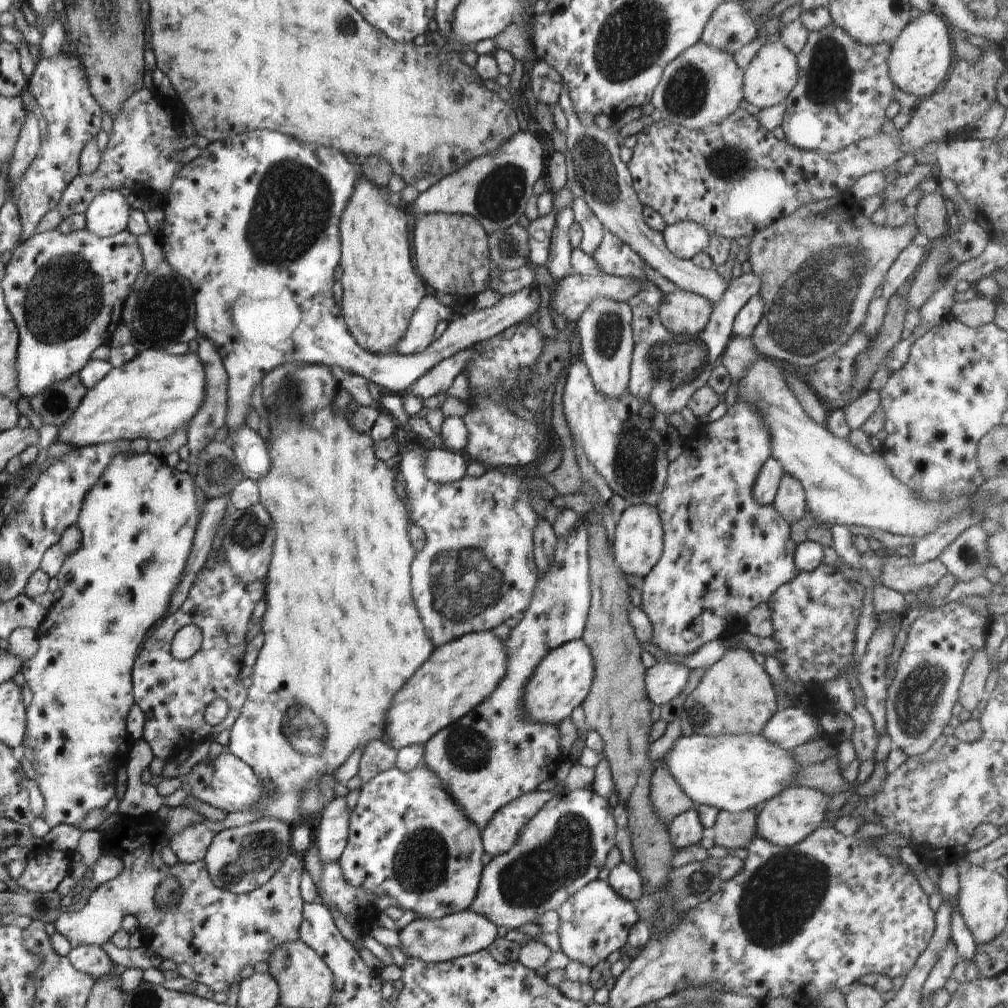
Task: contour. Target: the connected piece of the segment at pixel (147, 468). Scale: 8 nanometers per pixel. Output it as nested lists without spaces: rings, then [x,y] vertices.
[[[131,451],[122,452],[114,458],[114,468],[106,472],[106,480],[86,496],[86,508],[82,509],[82,524],[76,524],[80,529],[82,538],[81,545],[76,552],[69,554],[62,563],[58,574],[58,588],[62,590],[62,597],[49,608],[40,628],[44,630],[41,638],[38,638],[39,647],[37,653],[26,662],[21,664],[21,672],[24,675],[28,686],[32,691],[32,701],[28,710],[28,731],[26,731],[25,748],[28,747],[34,754],[34,761],[31,762],[35,772],[36,780],[33,784],[38,785],[38,790],[44,796],[45,805],[41,818],[46,821],[50,828],[60,823],[76,826],[90,810],[105,808],[108,801],[114,797],[114,764],[118,754],[128,752],[131,746],[122,746],[120,738],[124,734],[124,718],[128,718],[133,704],[133,679],[132,668],[140,652],[140,646],[146,640],[148,632],[162,620],[167,614],[170,597],[185,571],[186,561],[192,548],[195,530],[199,521],[200,510],[197,505],[197,496],[193,489],[194,481],[188,473],[178,471],[174,467],[160,462],[158,458],[152,458],[148,452],[138,454]]]

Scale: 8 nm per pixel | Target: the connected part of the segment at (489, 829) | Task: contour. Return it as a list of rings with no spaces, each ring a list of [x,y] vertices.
[[[536,790],[505,804],[481,830],[483,849],[492,857],[508,852],[525,824],[556,794]]]

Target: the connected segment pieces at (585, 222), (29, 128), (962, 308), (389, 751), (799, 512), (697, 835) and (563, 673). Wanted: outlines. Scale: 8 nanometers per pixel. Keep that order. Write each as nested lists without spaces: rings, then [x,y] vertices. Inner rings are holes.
[[[574,197],[570,207],[575,221],[578,222],[583,232],[578,251],[581,254],[593,256],[606,230],[590,210],[590,207],[583,201],[583,198]]]
[[[32,112],[26,117],[25,126],[21,130],[21,138],[18,139],[14,160],[8,169],[8,180],[10,187],[14,186],[26,169],[33,163],[40,146],[40,130],[37,119]]]
[[[980,294],[964,302],[955,302],[949,315],[970,328],[980,328],[994,322],[997,301]]]
[[[372,739],[366,743],[359,762],[358,775],[363,782],[368,782],[378,773],[395,766],[397,750],[384,740]]]
[[[785,472],[780,479],[772,505],[789,525],[800,520],[807,510],[803,485],[794,476]]]
[[[695,806],[686,813],[679,814],[676,818],[673,818],[667,828],[675,851],[704,843],[702,838],[704,828],[699,821]]]
[[[580,638],[552,649],[538,663],[529,678],[523,697],[524,715],[532,722],[559,725],[588,696],[594,672],[594,661],[588,645]]]

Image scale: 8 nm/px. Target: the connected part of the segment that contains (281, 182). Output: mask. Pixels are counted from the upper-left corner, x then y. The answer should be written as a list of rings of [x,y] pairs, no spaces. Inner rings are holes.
[[[253,130],[234,136],[233,139],[226,141],[214,141],[206,148],[203,148],[198,157],[190,163],[185,164],[177,172],[169,191],[163,196],[162,209],[164,211],[164,222],[162,234],[166,235],[166,242],[163,244],[163,256],[170,263],[170,266],[183,274],[192,285],[195,292],[195,306],[197,309],[197,318],[195,326],[197,327],[198,337],[209,338],[217,348],[218,354],[223,360],[223,365],[227,370],[229,385],[227,388],[227,411],[225,414],[225,424],[230,431],[246,425],[246,412],[250,408],[250,396],[254,387],[259,384],[262,377],[268,374],[273,368],[284,363],[305,363],[306,365],[330,365],[340,366],[344,370],[363,376],[369,383],[374,382],[376,386],[385,390],[395,390],[398,395],[404,396],[409,388],[431,368],[434,368],[441,360],[463,351],[470,349],[473,345],[482,341],[491,339],[493,336],[504,332],[508,327],[520,324],[522,321],[531,320],[537,315],[540,304],[540,293],[536,286],[526,287],[516,291],[511,295],[500,297],[500,300],[490,308],[474,310],[468,315],[460,315],[456,320],[448,323],[444,333],[432,341],[432,344],[425,351],[413,355],[401,355],[398,353],[374,354],[363,349],[356,339],[350,334],[347,324],[343,319],[341,310],[336,306],[332,286],[334,284],[334,270],[340,264],[341,259],[341,236],[339,222],[351,196],[357,178],[362,174],[360,164],[353,165],[345,158],[345,154],[332,148],[322,148],[320,144],[302,144],[294,138],[281,132],[272,132],[269,130]]]

